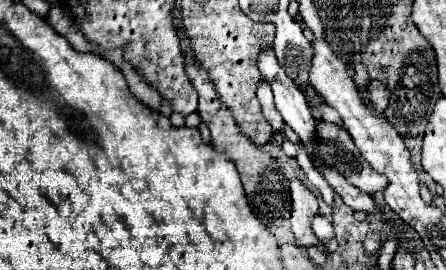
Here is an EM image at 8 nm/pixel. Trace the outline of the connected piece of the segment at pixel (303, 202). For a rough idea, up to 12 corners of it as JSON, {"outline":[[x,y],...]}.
{"outline":[[300,180],[290,182],[292,232],[304,250],[320,246],[312,232],[316,196]]}

